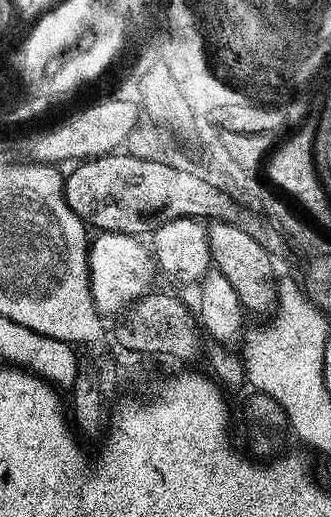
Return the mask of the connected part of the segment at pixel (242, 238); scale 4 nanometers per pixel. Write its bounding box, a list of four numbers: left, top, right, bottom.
[208,220,277,313]

